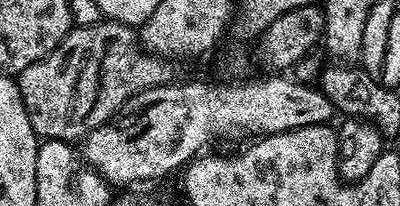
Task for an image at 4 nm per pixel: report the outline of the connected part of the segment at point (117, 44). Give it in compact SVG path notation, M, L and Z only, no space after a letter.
M102 19L97 25L82 25L73 27L62 39L62 43L54 51L50 51L44 56L43 61L35 61L30 63L30 67L23 69L18 74L18 84L20 87L20 94L22 95L22 103L26 107L26 115L30 115L30 123L34 127L37 138L47 139L49 141L67 141L69 143L79 142L90 131L94 131L102 123L106 123L110 118L119 113L120 108L132 98L135 93L140 93L144 89L150 87L158 87L159 85L169 84L173 80L172 69L167 60L163 57L158 57L154 53L145 51L139 40L138 33L133 26L123 25L120 21L113 21L111 19Z

